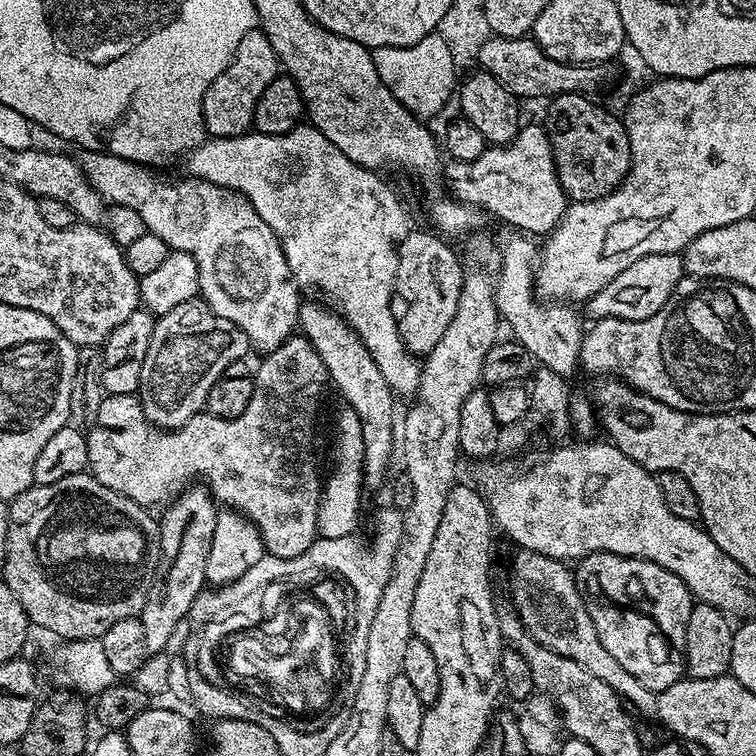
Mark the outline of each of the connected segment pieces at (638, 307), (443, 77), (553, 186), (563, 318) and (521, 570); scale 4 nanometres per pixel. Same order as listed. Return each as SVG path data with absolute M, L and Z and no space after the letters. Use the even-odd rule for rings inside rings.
M677 253L650 254L646 258L638 258L638 262L630 262L630 266L626 266L626 270L618 274L618 278L606 282L606 286L602 286L598 294L586 301L586 308L593 321L606 318L645 320L662 310L662 306L672 297L678 282L685 275L683 259Z
M433 34L422 38L422 42L405 48L377 48L372 52L372 57L390 94L394 94L394 98L398 98L398 102L402 102L402 106L406 106L406 110L416 116L436 116L447 106L451 96L453 99L458 84L458 67L451 60L450 49L441 36Z
M525 123L510 143L485 147L474 162L451 161L442 176L447 191L457 200L481 213L497 216L509 224L509 229L533 237L544 238L554 231L570 203L558 182L548 129L543 123Z
M518 232L507 233L508 236L500 245L501 263L498 268L498 276L502 278L495 294L496 309L500 312L501 321L506 325L511 335L536 360L537 365L554 370L559 376L571 377L572 371L577 371L580 362L580 347L584 342L585 329L580 328L580 316L575 312L575 307L558 302L541 302L535 295L535 265L538 258L538 248L529 237Z
M520 550L515 554L512 569L508 572L508 592L512 595L511 607L527 632L539 644L554 650L554 654L562 654L578 662L582 670L590 670L594 678L602 678L610 690L614 690L629 705L632 703L640 714L655 717L657 693L648 692L646 686L634 678L634 674L626 674L626 670L622 670L622 666L618 666L618 662L614 662L613 656L606 651L606 646L602 646L602 638L598 638L598 630L594 630L594 622L590 622L573 569L565 561L540 552Z

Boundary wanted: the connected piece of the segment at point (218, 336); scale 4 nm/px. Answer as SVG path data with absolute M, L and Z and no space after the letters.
M203 299L174 306L170 314L157 319L154 334L150 334L150 346L146 346L138 393L146 418L161 430L182 428L190 418L205 411L206 394L210 394L210 386L214 386L218 374L230 362L245 359L247 352L250 345L246 334L234 322L218 318Z

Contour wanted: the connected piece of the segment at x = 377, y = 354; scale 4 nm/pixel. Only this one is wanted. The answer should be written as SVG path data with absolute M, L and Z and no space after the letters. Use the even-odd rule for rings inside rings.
M297 126L291 128L286 134L274 134L273 136L262 134L255 130L249 130L242 136L208 138L205 139L204 143L197 146L197 148L191 149L187 153L186 159L188 159L187 175L189 177L197 180L205 180L206 182L214 182L223 188L240 192L247 198L250 206L254 206L254 210L258 210L258 218L262 218L262 222L266 222L266 226L270 226L270 230L274 230L274 234L280 239L284 257L290 266L292 276L295 278L297 285L304 290L313 288L314 291L321 292L325 296L323 299L329 305L335 306L338 309L347 324L358 334L362 346L366 346L366 350L370 350L370 358L374 358L374 362L378 362L378 370L382 370L382 378L386 378L386 382L392 387L392 391L397 397L415 397L418 386L420 385L422 364L402 342L397 313L395 311L392 313L392 300L394 304L400 244L408 237L410 225L408 225L408 216L404 213L404 208L400 205L399 198L392 193L392 188L383 180L383 175L371 172L368 168L363 168L354 162L350 162L350 158L346 158L346 154L342 154L342 150L338 150L338 146L334 146L334 142L330 142L330 138L326 138L319 130L311 126Z

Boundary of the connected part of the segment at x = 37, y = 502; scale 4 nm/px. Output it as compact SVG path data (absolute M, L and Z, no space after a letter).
M87 471L59 482L35 483L8 504L6 558L2 583L22 602L29 625L45 628L61 641L98 640L122 618L139 616L146 606L156 565L160 563L160 525L157 517L121 492L102 486Z

